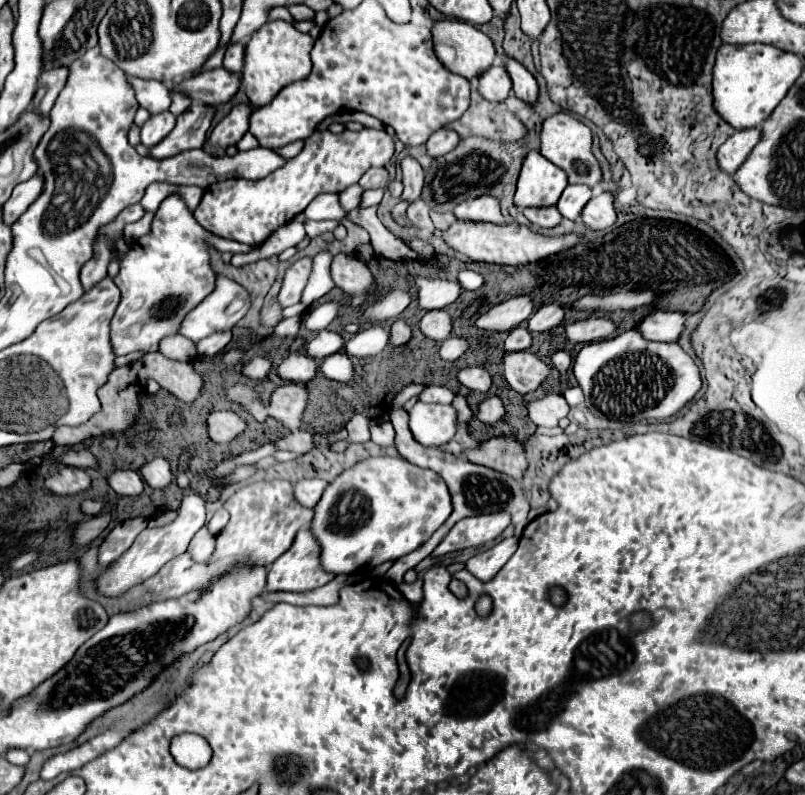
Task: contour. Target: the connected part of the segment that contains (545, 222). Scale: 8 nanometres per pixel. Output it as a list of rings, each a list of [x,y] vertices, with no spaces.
[[[545,206],[545,208],[525,208],[523,210],[525,218],[535,224],[535,226],[543,226],[543,228],[553,228],[561,222],[561,214],[555,206]]]

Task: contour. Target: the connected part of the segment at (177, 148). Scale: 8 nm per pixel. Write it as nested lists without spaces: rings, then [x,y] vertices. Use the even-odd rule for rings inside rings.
[[[193,102],[193,106],[189,106],[183,114],[177,116],[177,126],[171,130],[171,134],[151,148],[151,158],[161,160],[185,150],[201,148],[207,138],[207,130],[211,128],[213,116],[215,116],[213,106]]]

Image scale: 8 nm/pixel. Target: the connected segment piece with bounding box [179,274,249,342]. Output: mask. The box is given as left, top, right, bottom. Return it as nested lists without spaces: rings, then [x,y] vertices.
[[[217,274],[217,288],[211,292],[199,306],[195,306],[179,326],[179,334],[199,342],[201,338],[233,328],[249,310],[247,290],[229,280],[223,274]]]

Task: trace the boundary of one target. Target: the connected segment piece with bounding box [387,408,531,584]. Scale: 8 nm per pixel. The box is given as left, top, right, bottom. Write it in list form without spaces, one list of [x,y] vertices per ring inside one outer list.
[[[393,408],[391,410],[391,422],[393,422],[393,428],[395,428],[395,448],[399,450],[399,454],[403,458],[407,458],[409,462],[421,466],[421,468],[431,468],[435,472],[441,474],[441,478],[445,478],[447,486],[449,486],[449,492],[453,494],[453,514],[447,518],[447,522],[423,544],[419,546],[417,550],[413,550],[411,554],[399,558],[393,562],[393,566],[387,570],[387,580],[391,580],[393,584],[401,584],[403,576],[407,570],[411,570],[413,566],[417,566],[423,558],[427,558],[431,554],[431,550],[443,540],[443,536],[455,526],[455,522],[459,522],[461,518],[467,518],[467,516],[479,516],[479,514],[491,514],[491,512],[503,512],[507,510],[511,514],[511,520],[515,524],[515,532],[519,534],[529,522],[527,522],[527,514],[529,514],[529,496],[527,492],[523,490],[523,486],[509,474],[503,474],[503,472],[497,472],[497,470],[491,470],[491,468],[485,468],[485,466],[479,466],[479,464],[473,464],[469,460],[463,460],[463,458],[457,458],[449,452],[443,452],[439,448],[425,448],[421,444],[417,444],[411,436],[411,430],[407,426],[407,412],[403,408]]]

